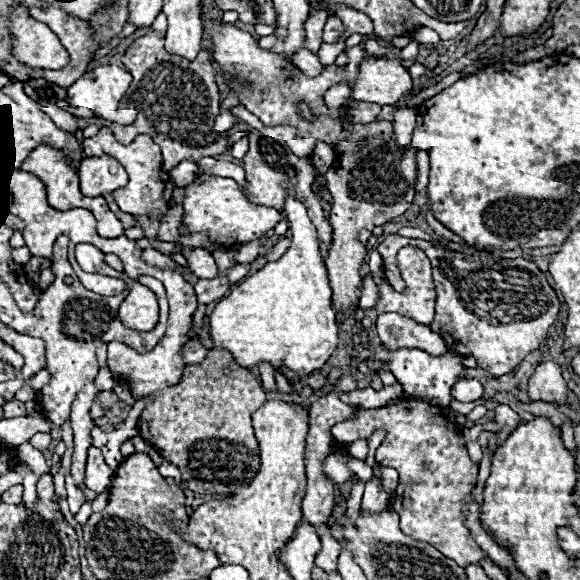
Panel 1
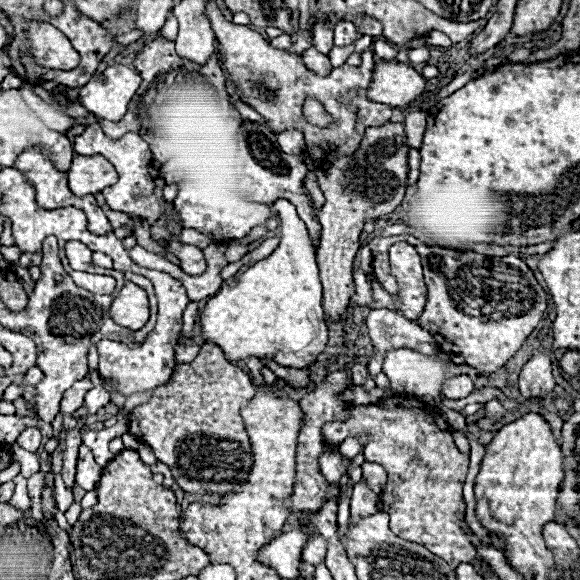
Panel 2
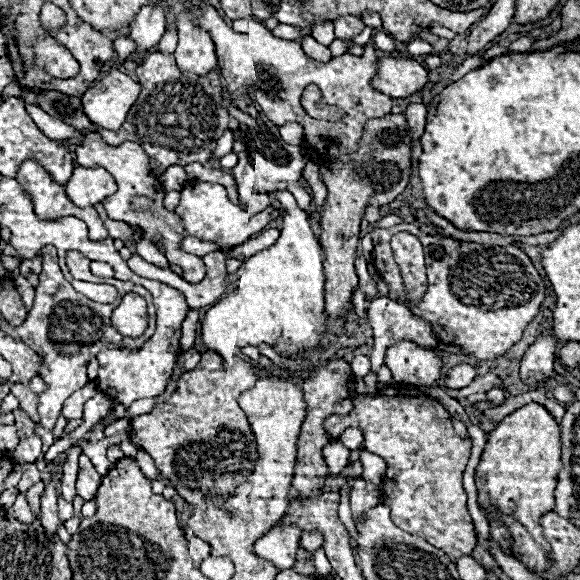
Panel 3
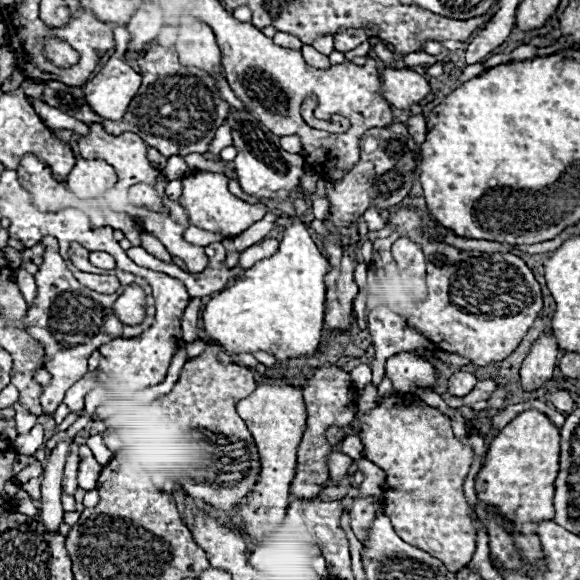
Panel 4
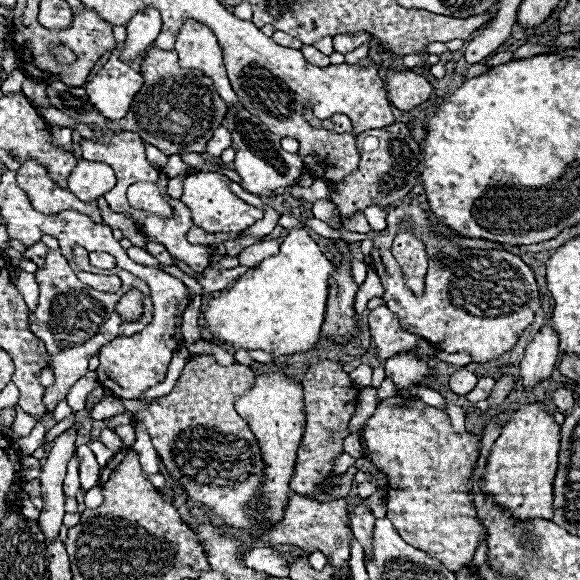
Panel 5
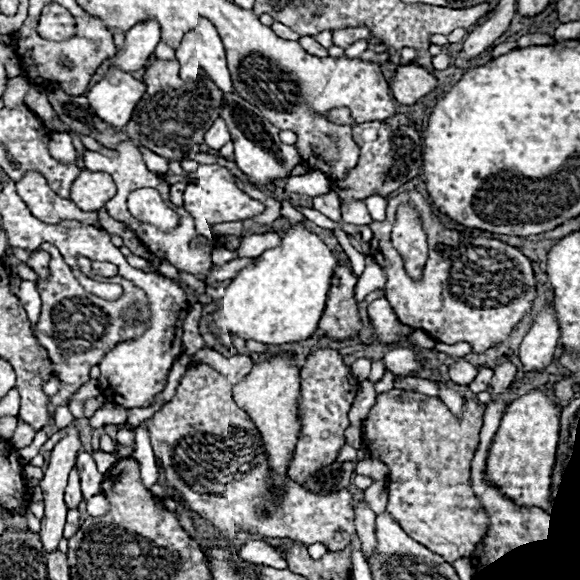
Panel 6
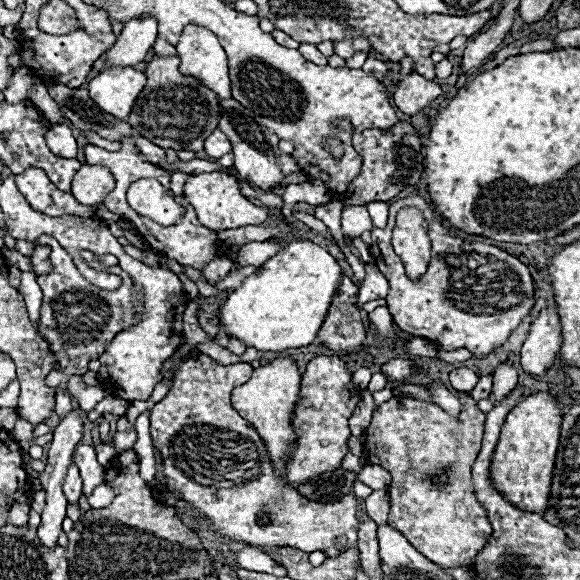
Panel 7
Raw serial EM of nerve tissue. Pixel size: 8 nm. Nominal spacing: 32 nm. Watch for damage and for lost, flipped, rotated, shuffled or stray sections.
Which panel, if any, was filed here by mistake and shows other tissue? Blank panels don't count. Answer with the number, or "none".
none

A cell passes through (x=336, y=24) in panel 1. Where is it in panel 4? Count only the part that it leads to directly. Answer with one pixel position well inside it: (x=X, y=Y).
(x=346, y=40)

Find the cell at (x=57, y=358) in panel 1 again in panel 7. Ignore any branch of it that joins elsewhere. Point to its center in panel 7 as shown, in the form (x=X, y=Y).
(x=79, y=321)

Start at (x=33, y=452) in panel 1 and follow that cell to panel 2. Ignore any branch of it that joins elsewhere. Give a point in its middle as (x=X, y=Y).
(x=30, y=462)

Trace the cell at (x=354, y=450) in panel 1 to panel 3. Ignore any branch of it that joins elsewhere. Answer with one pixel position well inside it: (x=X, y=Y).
(x=353, y=439)

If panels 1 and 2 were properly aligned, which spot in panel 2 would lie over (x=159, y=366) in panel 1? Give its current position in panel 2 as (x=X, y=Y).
(x=149, y=364)

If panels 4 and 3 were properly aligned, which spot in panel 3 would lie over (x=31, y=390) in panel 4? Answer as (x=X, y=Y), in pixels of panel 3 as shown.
(x=30, y=399)

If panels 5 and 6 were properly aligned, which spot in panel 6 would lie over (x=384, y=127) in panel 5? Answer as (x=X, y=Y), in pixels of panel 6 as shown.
(x=383, y=119)

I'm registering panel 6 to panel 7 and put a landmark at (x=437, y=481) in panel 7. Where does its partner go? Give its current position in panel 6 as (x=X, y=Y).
(x=436, y=473)

